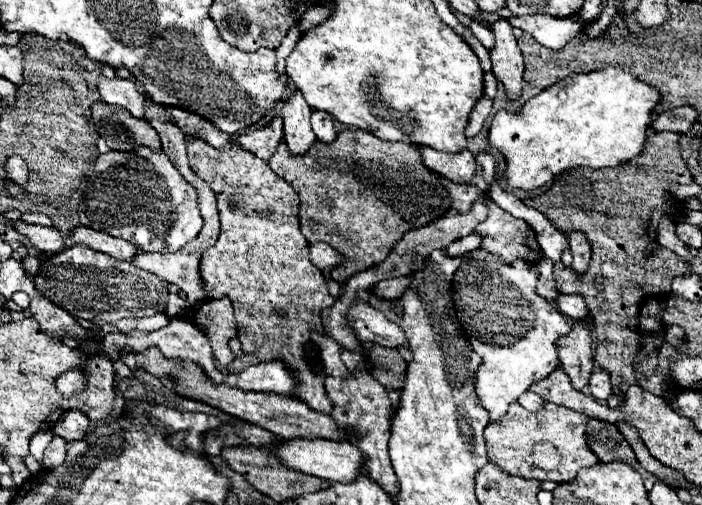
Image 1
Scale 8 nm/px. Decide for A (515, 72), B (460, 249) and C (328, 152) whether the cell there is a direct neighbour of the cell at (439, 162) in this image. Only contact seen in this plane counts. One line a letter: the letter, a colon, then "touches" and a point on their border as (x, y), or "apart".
A: apart
B: apart
C: touches (425, 164)

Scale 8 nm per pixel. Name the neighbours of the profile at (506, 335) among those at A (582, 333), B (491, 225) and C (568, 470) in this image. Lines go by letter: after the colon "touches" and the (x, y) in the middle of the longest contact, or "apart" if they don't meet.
A: touches (558, 343)
B: touches (514, 261)
C: touches (505, 412)

